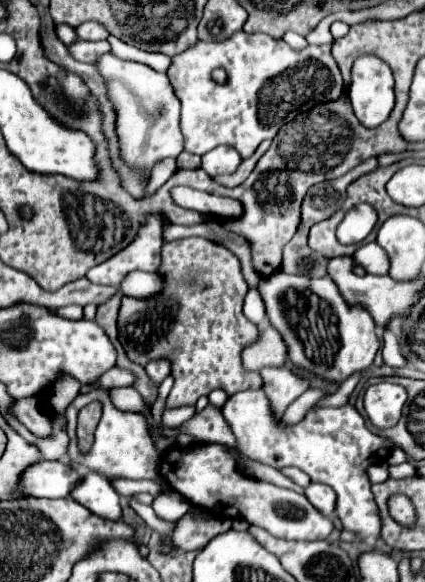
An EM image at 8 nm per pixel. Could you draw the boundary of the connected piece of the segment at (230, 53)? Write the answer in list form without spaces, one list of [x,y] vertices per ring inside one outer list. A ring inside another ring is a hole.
[[[243,30],[223,42],[197,42],[189,50],[173,56],[167,76],[181,100],[181,132],[185,136],[185,150],[199,156],[227,144],[233,146],[241,158],[249,158],[263,140],[275,138],[277,130],[297,114],[307,112],[319,102],[337,100],[345,90],[341,72],[331,56],[331,46],[307,46],[305,50],[295,52],[283,40],[275,40],[267,34],[247,34]],[[217,68],[227,72],[225,84],[211,80],[211,72]]]

